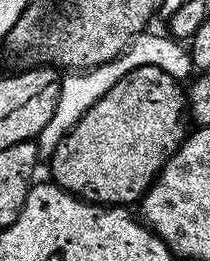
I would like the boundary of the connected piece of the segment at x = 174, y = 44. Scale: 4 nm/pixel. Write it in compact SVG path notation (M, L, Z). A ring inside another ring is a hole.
M150 33L139 34L127 46L124 53L113 58L110 62L94 66L90 70L67 73L67 78L65 75L61 79L60 96L56 100L56 112L52 112L52 120L48 120L48 124L44 124L41 133L50 142L51 147L58 146L63 136L78 123L80 116L84 116L84 112L88 112L88 108L92 108L92 104L96 104L96 100L100 100L100 96L104 96L104 92L108 92L108 88L113 88L116 80L128 76L128 72L132 72L141 66L155 66L156 68L164 68L164 72L168 72L179 80L186 80L191 77L192 63L189 49L181 41L175 40L165 33L163 33L164 35Z

